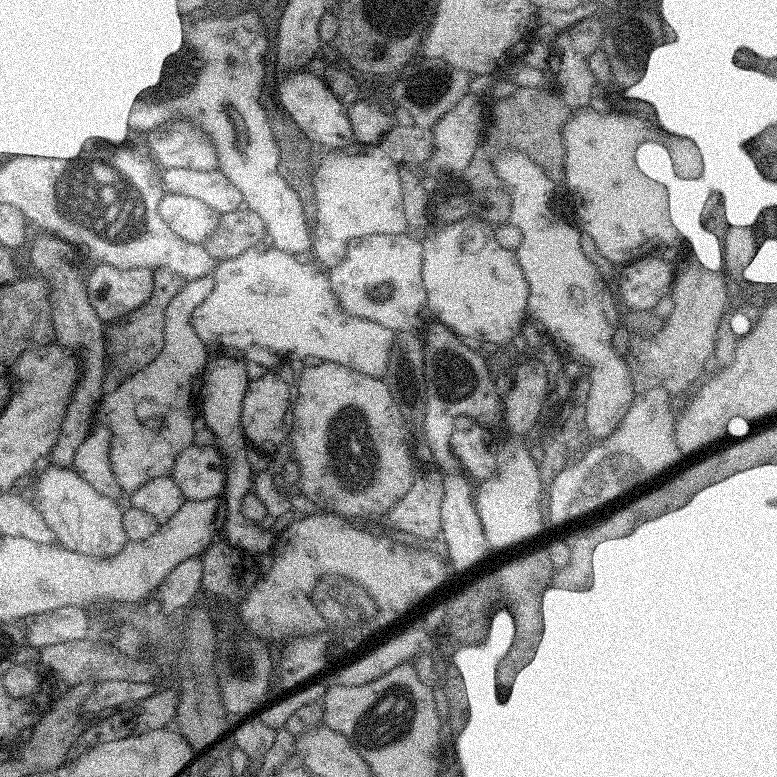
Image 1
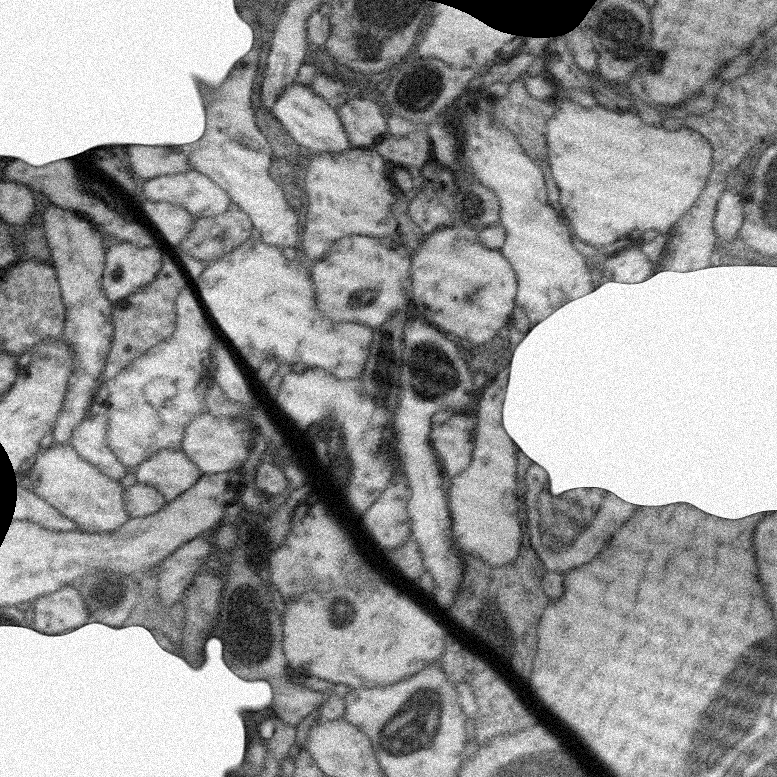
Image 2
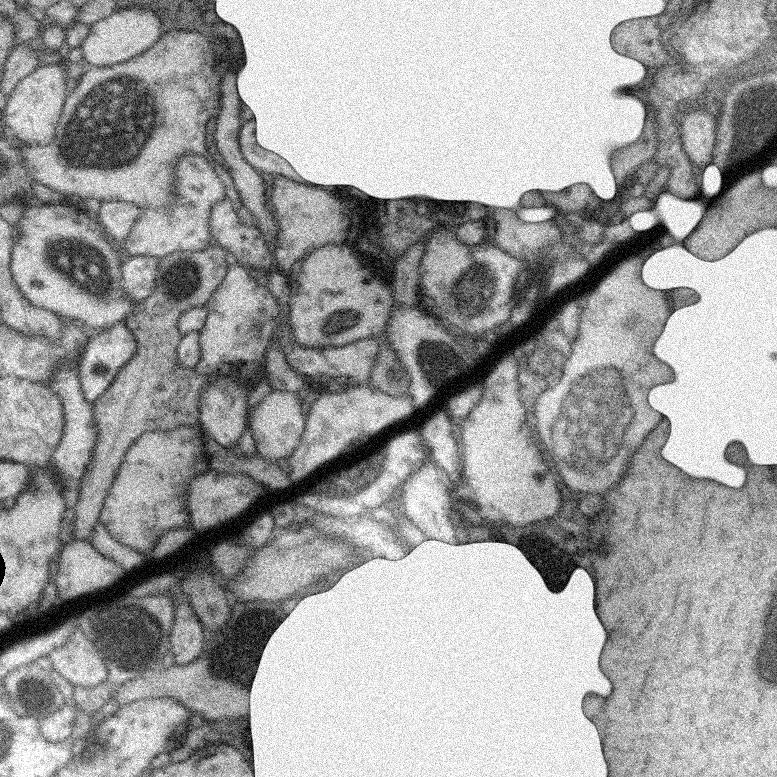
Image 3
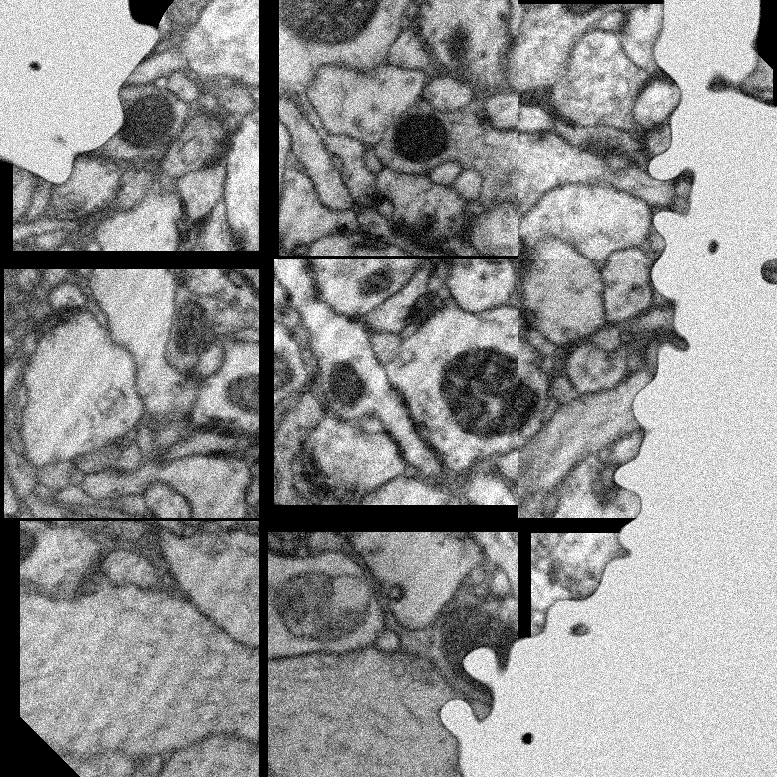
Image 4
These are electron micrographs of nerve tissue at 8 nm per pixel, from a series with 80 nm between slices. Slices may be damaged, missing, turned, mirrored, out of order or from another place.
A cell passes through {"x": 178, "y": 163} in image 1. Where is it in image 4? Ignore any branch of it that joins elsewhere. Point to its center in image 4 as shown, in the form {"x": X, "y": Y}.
{"x": 407, "y": 51}

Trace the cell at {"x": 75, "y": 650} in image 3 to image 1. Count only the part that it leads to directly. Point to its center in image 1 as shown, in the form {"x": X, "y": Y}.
{"x": 68, "y": 624}

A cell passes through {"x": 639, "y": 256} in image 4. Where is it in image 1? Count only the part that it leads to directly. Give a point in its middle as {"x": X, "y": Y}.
{"x": 162, "y": 497}

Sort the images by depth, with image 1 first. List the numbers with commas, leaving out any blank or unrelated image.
1, 2, 3, 4

